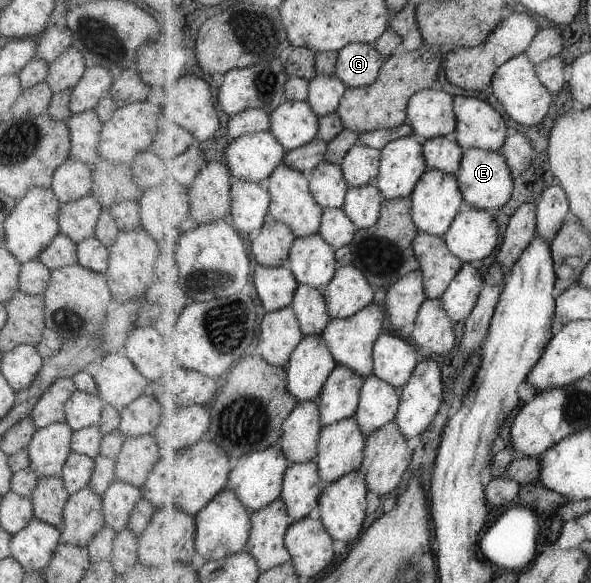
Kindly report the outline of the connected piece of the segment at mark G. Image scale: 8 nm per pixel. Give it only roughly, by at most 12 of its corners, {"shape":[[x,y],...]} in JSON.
{"shape":[[349,43],[336,73],[348,87],[369,86],[385,59],[375,44]]}

